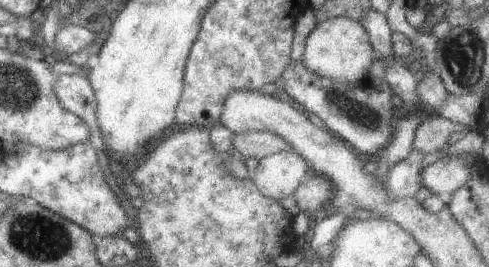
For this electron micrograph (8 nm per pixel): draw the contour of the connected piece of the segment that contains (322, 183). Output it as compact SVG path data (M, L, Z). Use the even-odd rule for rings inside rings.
M323 175L307 176L292 192L293 200L303 214L316 212L325 206L332 195L332 184Z

